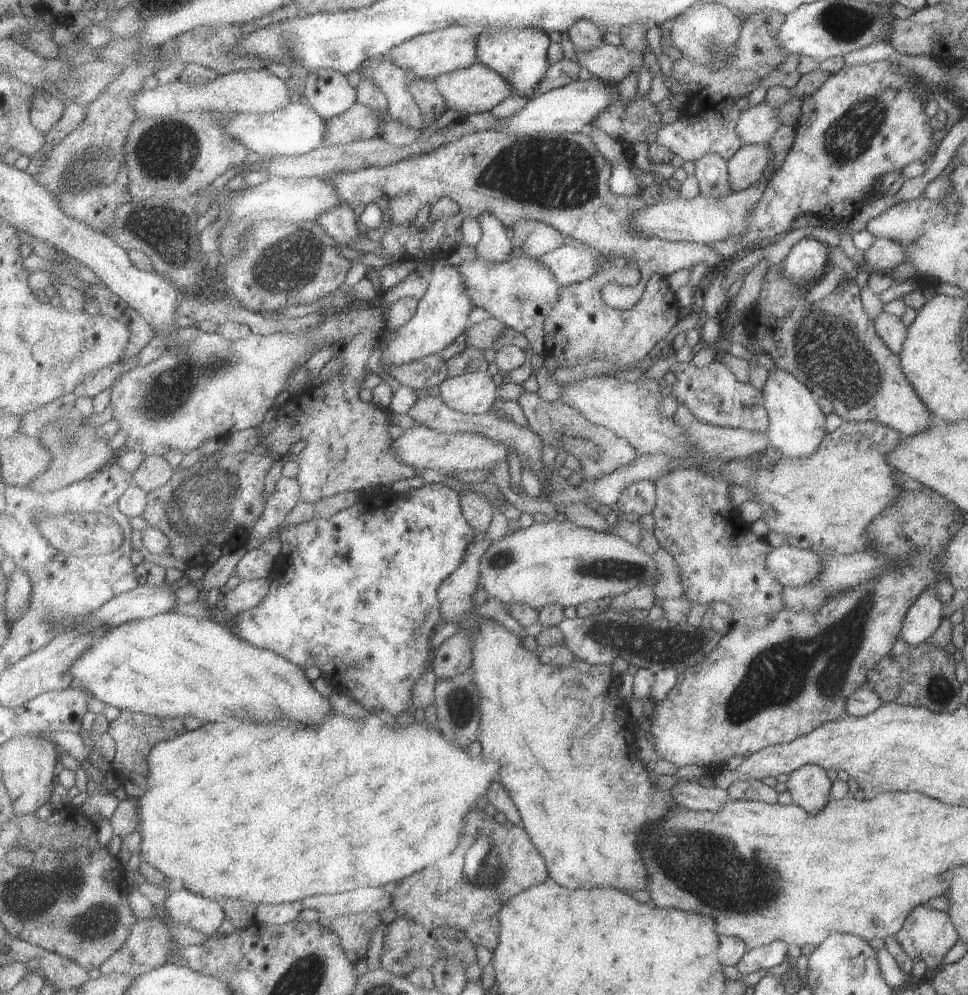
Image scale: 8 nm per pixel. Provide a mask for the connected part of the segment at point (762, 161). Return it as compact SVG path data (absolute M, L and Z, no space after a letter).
M764 143L743 145L727 162L731 193L760 181L771 154L770 146Z

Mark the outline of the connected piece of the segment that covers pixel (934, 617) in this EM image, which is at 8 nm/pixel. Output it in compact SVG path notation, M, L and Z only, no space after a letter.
M934 585L921 593L904 618L900 637L907 644L919 646L936 633L943 620L943 603Z

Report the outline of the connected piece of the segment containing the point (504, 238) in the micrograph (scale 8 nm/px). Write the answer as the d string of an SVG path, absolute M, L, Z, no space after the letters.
M487 211L481 215L484 237L477 247L478 258L486 261L508 261L512 259L514 244L509 228L498 215Z

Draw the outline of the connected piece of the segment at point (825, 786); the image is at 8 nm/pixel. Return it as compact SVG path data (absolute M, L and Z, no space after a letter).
M805 765L792 772L782 787L790 791L793 804L804 808L811 816L827 807L834 776L817 765Z

